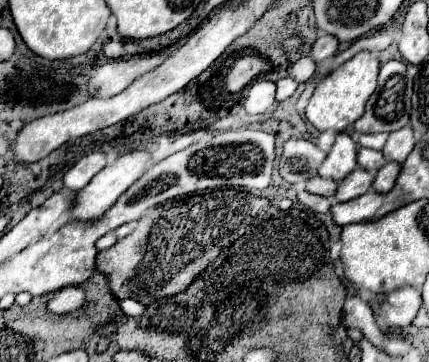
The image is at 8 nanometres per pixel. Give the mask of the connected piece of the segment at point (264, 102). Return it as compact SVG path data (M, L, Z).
M264 78L254 80L248 86L248 96L246 96L246 102L244 102L246 112L248 114L262 114L262 112L266 112L276 102L274 94L276 94L276 84L274 82L264 80Z

